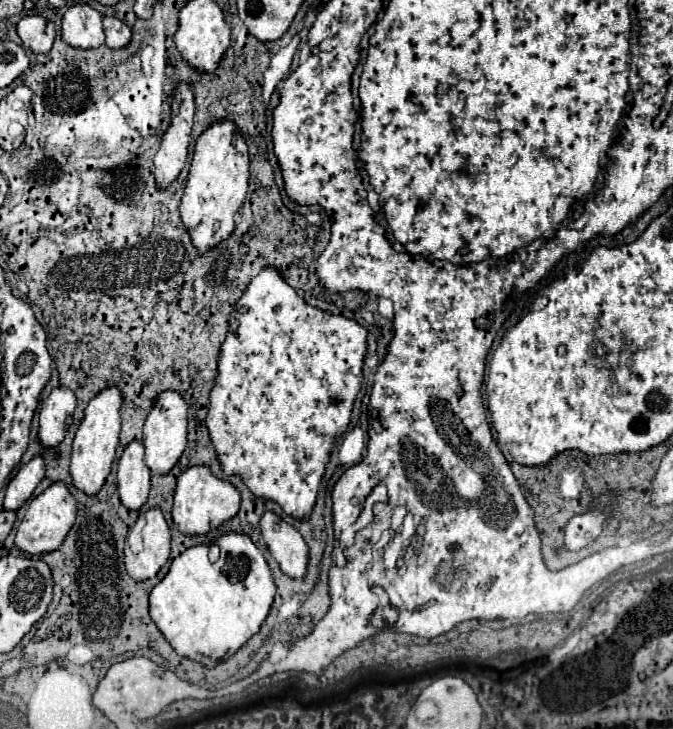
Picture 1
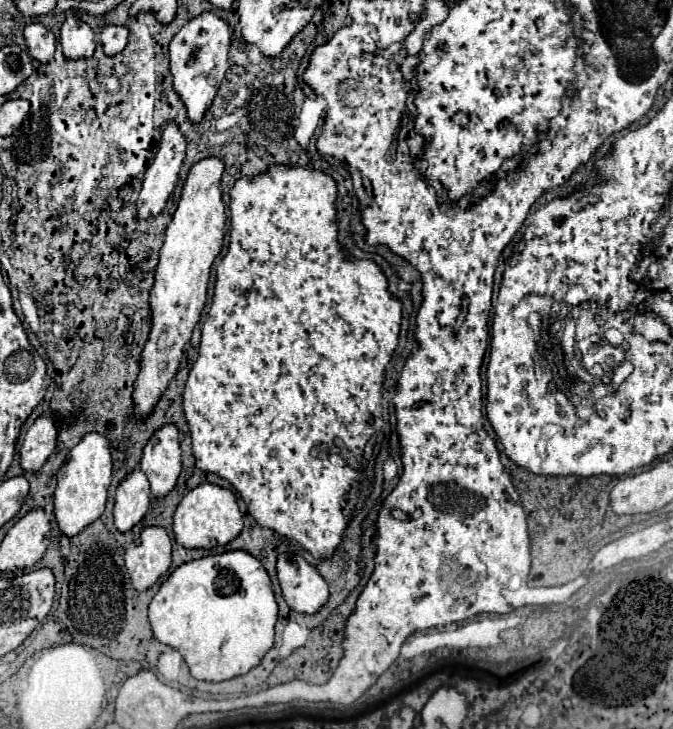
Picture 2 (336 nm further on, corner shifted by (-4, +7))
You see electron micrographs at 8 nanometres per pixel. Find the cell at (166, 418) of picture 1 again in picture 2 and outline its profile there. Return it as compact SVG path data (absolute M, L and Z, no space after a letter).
M169 423L153 433L141 457L141 471L151 483L155 497L165 497L177 483L181 473L181 447L179 429Z

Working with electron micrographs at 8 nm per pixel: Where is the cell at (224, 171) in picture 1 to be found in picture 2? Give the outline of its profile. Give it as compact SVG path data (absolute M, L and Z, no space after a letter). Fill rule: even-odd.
M205 157L195 163L185 179L177 211L165 231L165 243L159 251L159 265L155 269L155 285L149 297L153 309L151 333L141 355L141 371L133 393L137 415L141 417L153 409L169 381L175 377L181 363L183 345L191 339L193 327L201 319L201 311L207 301L211 265L221 253L225 239L227 215L221 199L223 173L225 163L219 157ZM159 363L165 363L165 369L161 369Z

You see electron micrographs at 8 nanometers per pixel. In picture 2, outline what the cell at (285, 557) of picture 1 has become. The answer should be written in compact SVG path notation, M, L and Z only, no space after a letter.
M281 553L277 557L277 577L279 577L279 585L281 585L287 605L299 613L309 613L309 615L317 613L329 597L329 589L327 589L325 579L303 557L295 557L295 555L287 557L287 555L291 555L291 553Z

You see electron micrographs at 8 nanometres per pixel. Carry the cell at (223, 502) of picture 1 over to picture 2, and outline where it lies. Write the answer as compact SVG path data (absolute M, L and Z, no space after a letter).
M201 483L191 489L179 503L173 515L173 533L175 541L183 547L203 547L211 549L217 545L227 545L243 529L243 515L239 511L237 499L231 489L223 489L213 483Z

